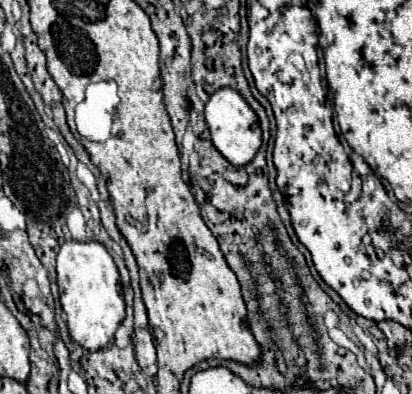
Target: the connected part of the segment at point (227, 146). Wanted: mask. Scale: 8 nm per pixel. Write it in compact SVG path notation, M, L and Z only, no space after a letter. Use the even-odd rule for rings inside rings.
M233 88L217 90L205 104L205 120L207 120L209 132L211 132L213 146L221 152L221 156L227 162L231 162L233 166L245 166L253 160L253 156L257 154L257 150L261 146L259 120L239 92L235 92Z

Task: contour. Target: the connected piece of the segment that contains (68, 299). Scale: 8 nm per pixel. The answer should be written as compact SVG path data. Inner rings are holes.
M67 240L57 254L57 286L71 338L87 350L111 344L117 326L125 318L125 300L117 266L101 242Z

